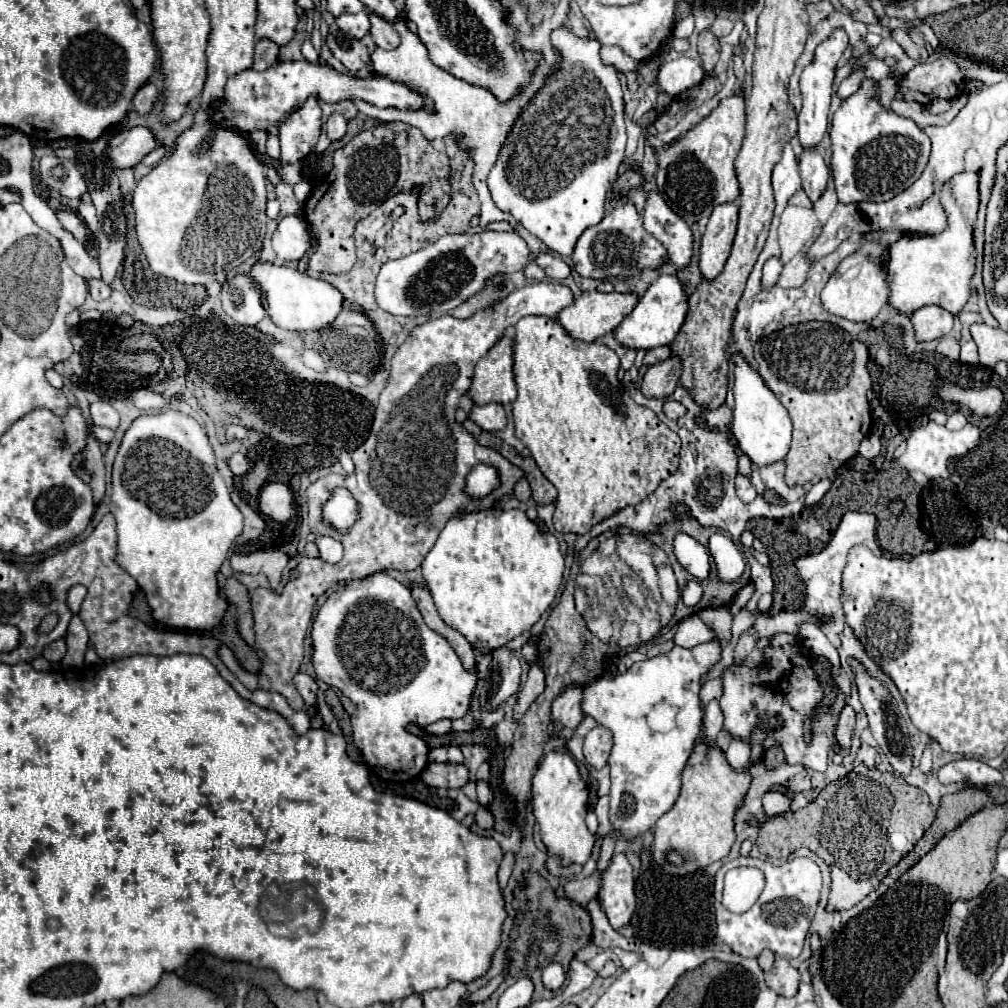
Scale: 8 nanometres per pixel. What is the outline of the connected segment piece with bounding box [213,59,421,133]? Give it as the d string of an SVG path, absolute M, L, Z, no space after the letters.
M289 61L277 63L265 71L247 69L227 81L225 101L215 109L213 121L227 129L237 129L241 133L251 133L255 129L267 129L267 123L279 123L297 111L307 97L317 97L325 103L339 103L343 99L361 99L377 107L397 107L397 109L421 109L421 97L405 85L397 85L387 77L349 77L337 73L331 65L309 63L309 61Z

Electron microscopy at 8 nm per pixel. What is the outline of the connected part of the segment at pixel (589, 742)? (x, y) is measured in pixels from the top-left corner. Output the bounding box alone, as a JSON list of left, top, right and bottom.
[583,725,613,769]

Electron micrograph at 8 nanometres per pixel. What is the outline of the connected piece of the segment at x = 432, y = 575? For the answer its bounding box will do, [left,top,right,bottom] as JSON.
[423,509,565,653]

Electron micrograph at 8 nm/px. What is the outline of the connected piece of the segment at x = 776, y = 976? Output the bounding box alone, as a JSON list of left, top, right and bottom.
[765,959,799,997]

